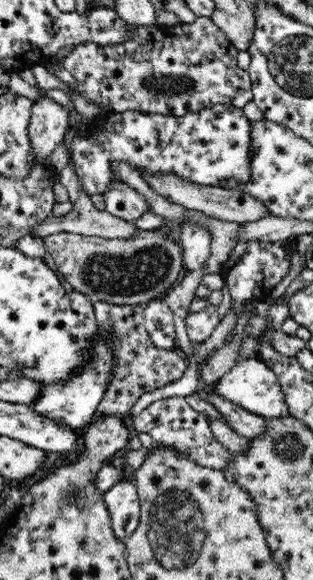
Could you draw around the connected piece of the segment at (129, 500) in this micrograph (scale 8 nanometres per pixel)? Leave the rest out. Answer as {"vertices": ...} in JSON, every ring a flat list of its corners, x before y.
{"vertices":[[127,477,104,492,104,501,110,511,114,533,118,538,125,540,139,523,141,504,137,488]]}

